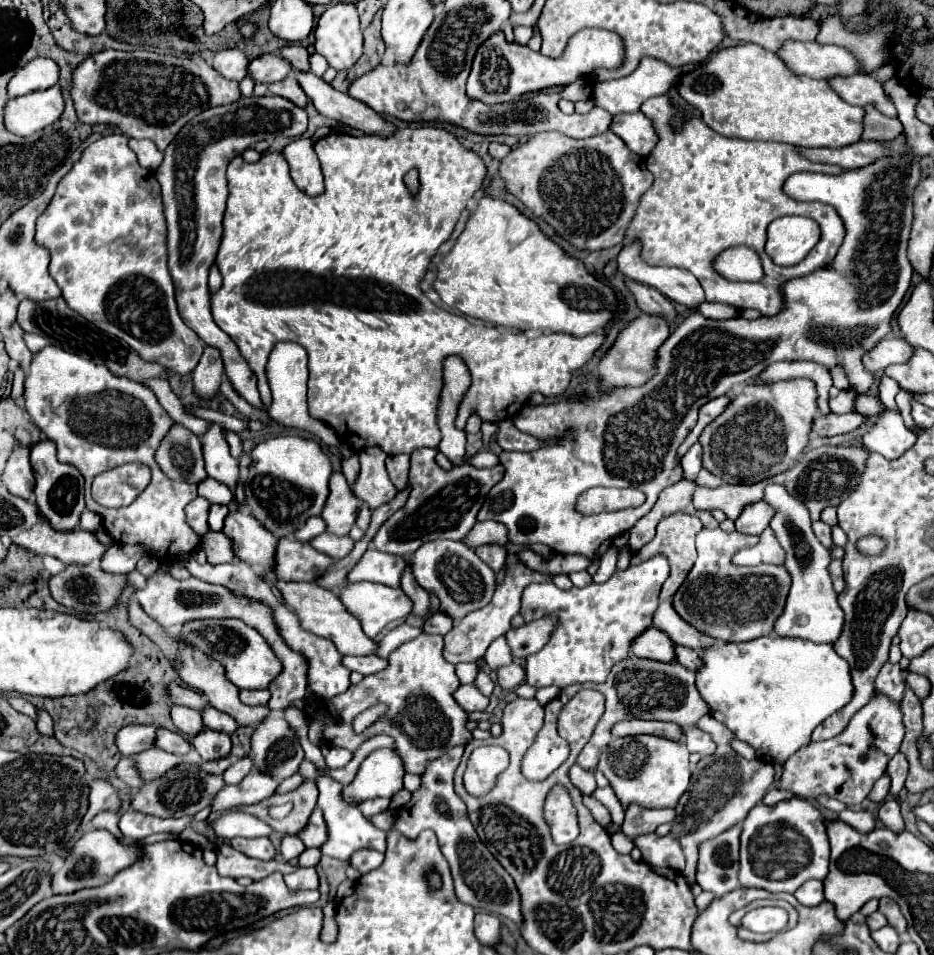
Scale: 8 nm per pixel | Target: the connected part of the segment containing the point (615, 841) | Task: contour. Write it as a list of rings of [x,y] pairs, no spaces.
[[[616,832],[616,834],[612,836],[612,846],[614,846],[620,854],[630,854],[632,848],[634,848],[632,840],[630,840],[628,836],[624,836],[622,832]]]

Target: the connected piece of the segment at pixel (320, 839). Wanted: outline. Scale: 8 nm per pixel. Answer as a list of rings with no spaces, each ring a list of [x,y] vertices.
[[[316,808],[312,812],[308,826],[298,836],[300,836],[300,840],[304,842],[306,848],[320,848],[328,840],[328,828],[326,828],[324,814],[322,814],[320,808]]]

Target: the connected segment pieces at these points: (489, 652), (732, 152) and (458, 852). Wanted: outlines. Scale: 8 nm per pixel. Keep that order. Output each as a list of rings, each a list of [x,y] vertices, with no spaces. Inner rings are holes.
[[[504,636],[494,640],[485,652],[485,661],[490,669],[498,669],[513,661],[511,650]]]
[[[668,96],[650,98],[642,104],[642,112],[652,118],[660,140],[646,158],[646,166],[654,174],[654,184],[642,194],[636,214],[626,230],[624,244],[640,242],[640,258],[650,266],[676,266],[696,274],[708,302],[730,304],[738,310],[756,308],[762,316],[780,314],[784,310],[782,284],[826,268],[838,254],[846,234],[840,216],[832,206],[794,202],[784,192],[784,182],[794,172],[842,174],[844,168],[810,162],[798,154],[798,148],[792,144],[748,142],[720,136],[700,118],[692,116],[686,116],[680,131],[673,132],[670,123],[680,109]],[[786,214],[816,220],[821,232],[820,240],[810,254],[792,267],[778,266],[764,254],[768,224]],[[734,244],[750,244],[760,254],[766,274],[760,282],[730,282],[714,272],[714,258]]]
[[[454,746],[438,758],[436,762],[428,764],[426,774],[422,776],[422,786],[412,794],[412,800],[400,808],[398,822],[394,824],[394,830],[400,830],[404,836],[416,838],[422,830],[430,828],[438,836],[438,844],[442,848],[442,854],[446,856],[452,876],[454,876],[454,888],[460,902],[470,904],[474,908],[500,914],[516,924],[522,924],[522,910],[520,910],[520,892],[512,880],[512,876],[500,866],[500,862],[488,852],[488,848],[480,842],[474,826],[468,820],[466,804],[456,796],[454,800],[454,772],[458,768],[458,762],[462,758],[464,746]]]

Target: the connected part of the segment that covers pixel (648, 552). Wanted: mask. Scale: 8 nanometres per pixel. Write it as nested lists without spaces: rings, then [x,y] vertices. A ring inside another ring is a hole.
[[[672,514],[672,516],[664,518],[664,520],[658,524],[656,538],[654,538],[650,544],[646,544],[640,552],[634,552],[634,554],[632,554],[630,564],[642,564],[642,562],[657,554],[662,554],[662,556],[668,558],[670,576],[668,576],[668,580],[664,582],[662,592],[660,592],[660,600],[662,600],[662,602],[672,598],[672,592],[676,592],[676,588],[680,588],[680,582],[684,582],[688,570],[694,566],[694,560],[696,560],[694,536],[696,536],[700,530],[702,530],[702,522],[700,522],[696,516],[690,516],[690,514]]]

